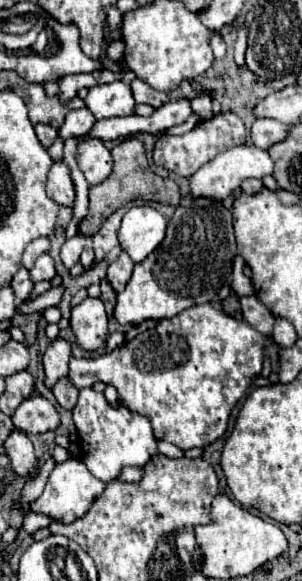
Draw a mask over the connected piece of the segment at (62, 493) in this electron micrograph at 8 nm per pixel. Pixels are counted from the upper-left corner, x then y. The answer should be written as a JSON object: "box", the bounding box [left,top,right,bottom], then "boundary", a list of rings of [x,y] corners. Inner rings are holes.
{"box":[31,458,107,522],"boundary":[[[69,458],[67,462],[55,466],[55,470],[51,472],[51,476],[45,484],[43,494],[35,502],[31,502],[31,510],[37,512],[37,514],[53,516],[59,522],[73,522],[73,520],[87,514],[93,498],[97,498],[105,490],[105,486],[107,486],[107,482],[95,478],[81,460],[71,460]]]}

